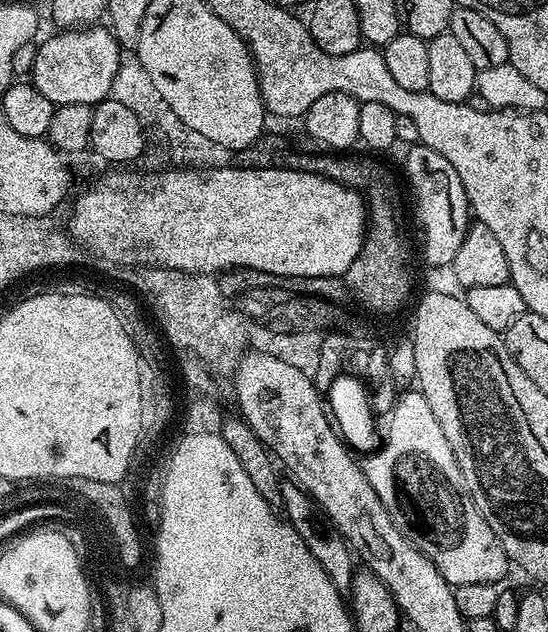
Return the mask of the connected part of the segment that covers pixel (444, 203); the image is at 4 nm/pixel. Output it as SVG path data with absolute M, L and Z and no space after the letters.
M415 146L407 156L407 180L415 191L415 212L423 227L423 252L433 267L450 266L461 242L465 242L467 229L473 220L473 213L467 203L467 191L457 178L457 170L441 158L437 150Z

